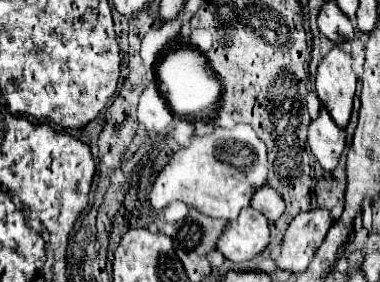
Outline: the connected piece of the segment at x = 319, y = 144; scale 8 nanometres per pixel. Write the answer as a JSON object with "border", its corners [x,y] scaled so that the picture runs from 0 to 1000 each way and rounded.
{"border":[[[842,383],[837,418],[816,433],[811,511],[847,596],[858,610],[874,610],[911,518],[911,468],[895,461],[884,433],[874,433],[874,411],[853,383]]]}

